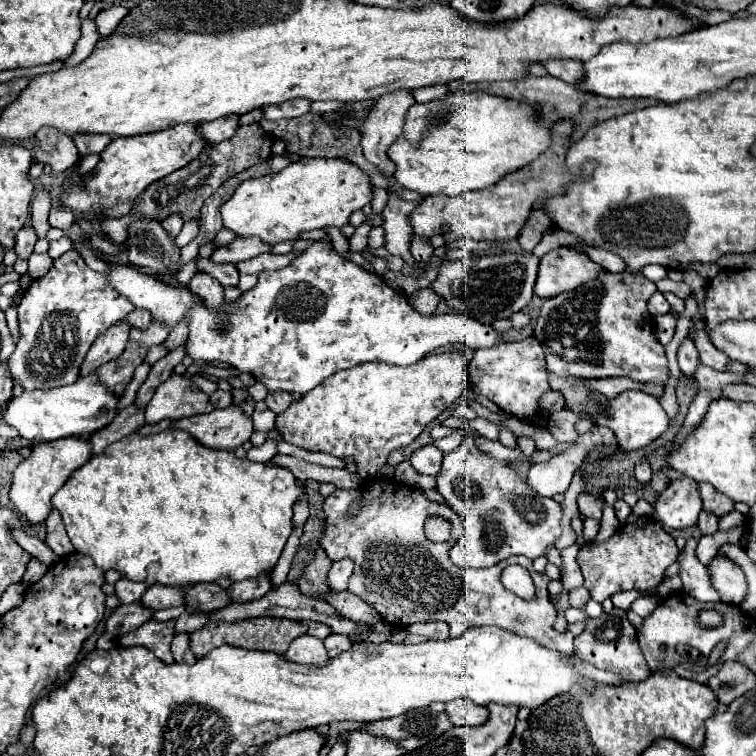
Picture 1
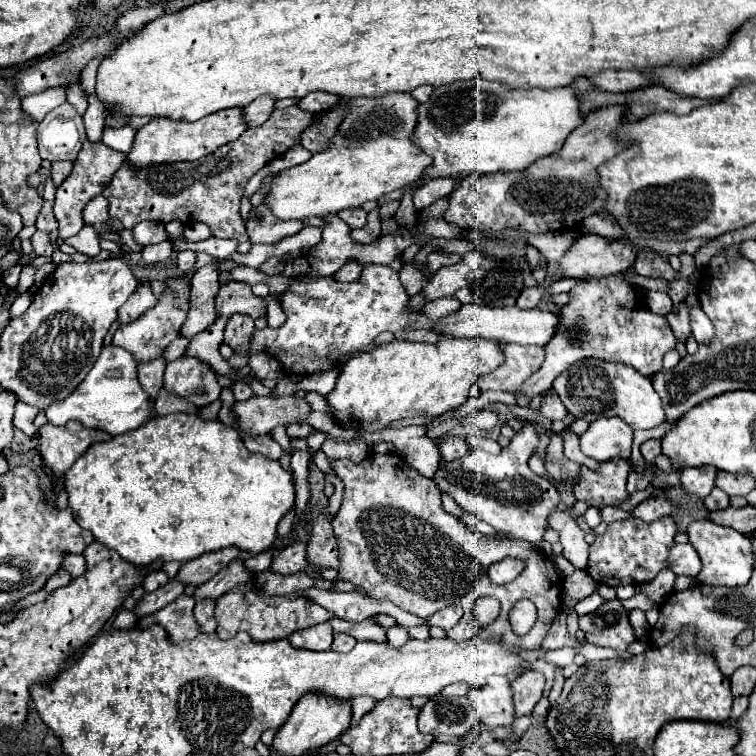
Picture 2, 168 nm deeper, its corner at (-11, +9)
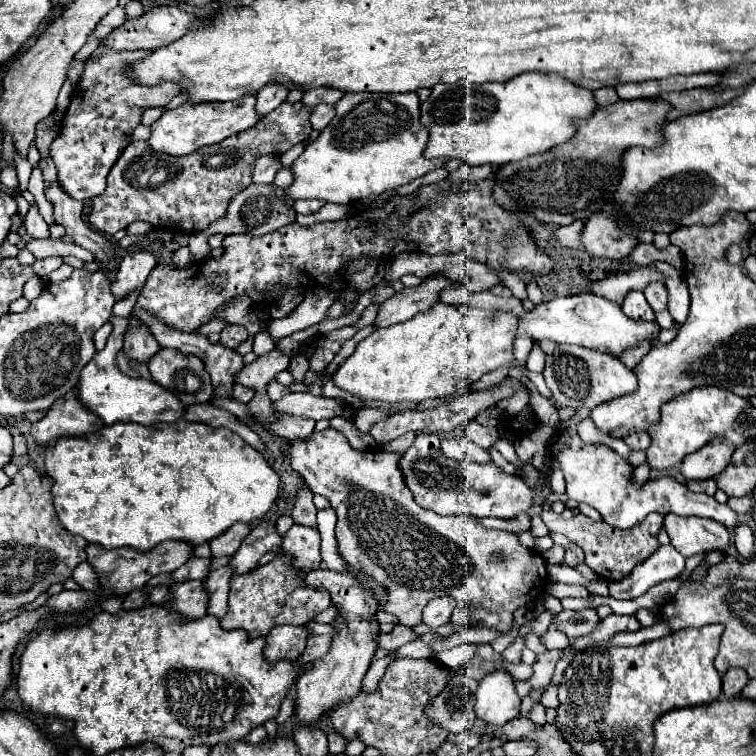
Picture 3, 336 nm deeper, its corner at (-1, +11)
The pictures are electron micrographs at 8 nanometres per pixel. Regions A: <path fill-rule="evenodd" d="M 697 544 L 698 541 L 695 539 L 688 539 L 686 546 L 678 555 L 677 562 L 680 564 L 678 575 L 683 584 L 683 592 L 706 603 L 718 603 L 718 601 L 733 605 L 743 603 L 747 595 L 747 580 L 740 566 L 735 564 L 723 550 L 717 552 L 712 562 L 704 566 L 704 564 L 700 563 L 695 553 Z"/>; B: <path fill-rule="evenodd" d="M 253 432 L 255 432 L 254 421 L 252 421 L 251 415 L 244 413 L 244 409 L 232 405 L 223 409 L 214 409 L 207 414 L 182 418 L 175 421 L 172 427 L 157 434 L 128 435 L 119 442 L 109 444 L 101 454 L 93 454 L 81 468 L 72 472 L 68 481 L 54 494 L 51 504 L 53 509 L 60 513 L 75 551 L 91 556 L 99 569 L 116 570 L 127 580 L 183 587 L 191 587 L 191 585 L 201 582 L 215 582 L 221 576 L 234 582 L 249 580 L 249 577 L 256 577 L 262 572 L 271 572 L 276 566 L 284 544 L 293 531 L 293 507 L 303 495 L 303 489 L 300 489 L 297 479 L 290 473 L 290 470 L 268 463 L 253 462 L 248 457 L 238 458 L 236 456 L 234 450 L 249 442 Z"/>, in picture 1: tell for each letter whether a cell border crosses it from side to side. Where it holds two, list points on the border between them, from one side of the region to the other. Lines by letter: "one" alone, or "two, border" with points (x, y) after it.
A: two, border (707, 566), (709, 584), (720, 600)
B: two, border (172, 427), (185, 430), (207, 447), (233, 451)

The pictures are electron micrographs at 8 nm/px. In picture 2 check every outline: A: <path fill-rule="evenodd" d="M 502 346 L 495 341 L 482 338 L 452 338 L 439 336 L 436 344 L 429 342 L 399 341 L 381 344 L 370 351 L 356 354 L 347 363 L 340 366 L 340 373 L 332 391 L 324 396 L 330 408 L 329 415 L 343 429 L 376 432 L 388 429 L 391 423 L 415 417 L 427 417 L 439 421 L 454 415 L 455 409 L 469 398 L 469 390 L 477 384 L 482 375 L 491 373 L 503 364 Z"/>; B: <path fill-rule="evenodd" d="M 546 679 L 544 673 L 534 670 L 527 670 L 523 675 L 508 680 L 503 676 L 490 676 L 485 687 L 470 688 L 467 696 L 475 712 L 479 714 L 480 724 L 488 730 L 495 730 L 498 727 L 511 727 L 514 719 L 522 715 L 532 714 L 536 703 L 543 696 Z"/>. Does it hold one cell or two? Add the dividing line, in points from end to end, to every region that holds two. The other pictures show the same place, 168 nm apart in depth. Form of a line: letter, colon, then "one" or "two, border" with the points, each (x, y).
A: one
B: two, border (510, 680), (509, 685), (512, 693), (514, 718)

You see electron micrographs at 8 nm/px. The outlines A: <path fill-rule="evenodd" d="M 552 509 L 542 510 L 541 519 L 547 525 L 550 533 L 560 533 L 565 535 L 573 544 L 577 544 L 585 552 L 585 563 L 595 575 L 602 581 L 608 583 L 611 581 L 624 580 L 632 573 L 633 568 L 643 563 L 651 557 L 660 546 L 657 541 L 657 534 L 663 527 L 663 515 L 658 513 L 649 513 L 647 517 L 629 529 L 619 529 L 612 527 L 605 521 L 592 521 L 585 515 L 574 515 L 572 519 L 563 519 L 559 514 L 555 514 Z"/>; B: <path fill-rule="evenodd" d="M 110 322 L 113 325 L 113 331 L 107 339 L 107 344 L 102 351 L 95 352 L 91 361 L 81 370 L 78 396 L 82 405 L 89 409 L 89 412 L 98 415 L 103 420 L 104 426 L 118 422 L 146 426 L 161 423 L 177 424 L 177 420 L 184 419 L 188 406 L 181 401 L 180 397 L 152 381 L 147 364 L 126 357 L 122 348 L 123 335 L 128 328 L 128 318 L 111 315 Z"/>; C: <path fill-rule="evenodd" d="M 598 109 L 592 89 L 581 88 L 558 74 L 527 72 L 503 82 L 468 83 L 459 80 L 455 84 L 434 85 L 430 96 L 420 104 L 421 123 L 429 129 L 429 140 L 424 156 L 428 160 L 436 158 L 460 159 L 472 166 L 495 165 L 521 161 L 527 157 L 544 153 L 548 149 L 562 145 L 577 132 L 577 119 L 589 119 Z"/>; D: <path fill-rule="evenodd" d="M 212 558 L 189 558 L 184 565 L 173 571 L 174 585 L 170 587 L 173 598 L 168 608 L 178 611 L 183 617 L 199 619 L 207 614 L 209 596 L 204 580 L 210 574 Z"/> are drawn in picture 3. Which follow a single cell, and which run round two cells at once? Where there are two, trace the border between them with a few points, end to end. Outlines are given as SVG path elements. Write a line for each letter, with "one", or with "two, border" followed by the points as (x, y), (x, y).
A: one
B: two, border (121, 350), (115, 356), (116, 366), (126, 375), (149, 378), (151, 380)
C: one
D: two, border (203, 580), (190, 579), (174, 584)

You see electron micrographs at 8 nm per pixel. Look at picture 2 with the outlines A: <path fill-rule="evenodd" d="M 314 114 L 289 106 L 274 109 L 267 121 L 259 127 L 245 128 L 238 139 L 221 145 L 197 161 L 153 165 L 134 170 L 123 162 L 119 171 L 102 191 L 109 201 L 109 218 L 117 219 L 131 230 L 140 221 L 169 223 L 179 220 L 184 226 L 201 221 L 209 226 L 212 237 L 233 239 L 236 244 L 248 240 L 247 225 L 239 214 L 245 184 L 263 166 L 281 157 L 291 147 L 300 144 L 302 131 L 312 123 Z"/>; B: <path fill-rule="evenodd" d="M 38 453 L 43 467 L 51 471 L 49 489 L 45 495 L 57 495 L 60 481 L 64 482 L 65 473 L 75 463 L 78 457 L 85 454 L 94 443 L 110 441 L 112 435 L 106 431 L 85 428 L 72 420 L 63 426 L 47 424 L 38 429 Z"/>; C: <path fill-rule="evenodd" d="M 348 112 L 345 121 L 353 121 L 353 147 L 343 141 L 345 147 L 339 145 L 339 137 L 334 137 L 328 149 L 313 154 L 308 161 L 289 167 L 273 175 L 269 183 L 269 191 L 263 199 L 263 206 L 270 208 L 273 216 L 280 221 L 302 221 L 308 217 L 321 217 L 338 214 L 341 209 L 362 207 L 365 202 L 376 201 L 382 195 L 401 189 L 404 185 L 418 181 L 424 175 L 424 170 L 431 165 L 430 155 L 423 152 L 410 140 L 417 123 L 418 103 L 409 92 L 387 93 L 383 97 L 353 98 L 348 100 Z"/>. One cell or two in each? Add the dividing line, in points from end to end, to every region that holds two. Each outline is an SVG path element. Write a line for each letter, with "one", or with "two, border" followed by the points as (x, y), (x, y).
A: one
B: one
C: one

